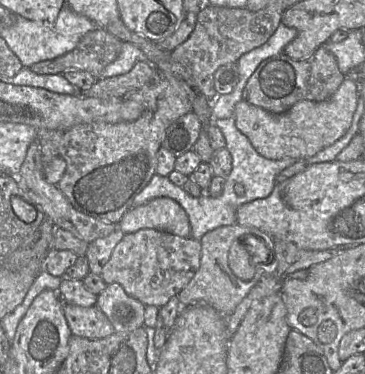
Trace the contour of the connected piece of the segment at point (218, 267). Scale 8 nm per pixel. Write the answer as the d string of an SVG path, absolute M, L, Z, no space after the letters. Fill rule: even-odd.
M238 224L222 226L207 232L199 240L201 244L200 267L191 281L180 291L178 298L182 307L194 304L206 304L223 317L230 316L238 304L246 297L250 290L261 280L275 272L277 260L275 259L275 239L271 235L255 227L245 227ZM251 234L261 238L270 251L269 258L264 264L257 264L256 273L249 281L242 281L231 271L228 263L229 250L235 239L242 235Z

